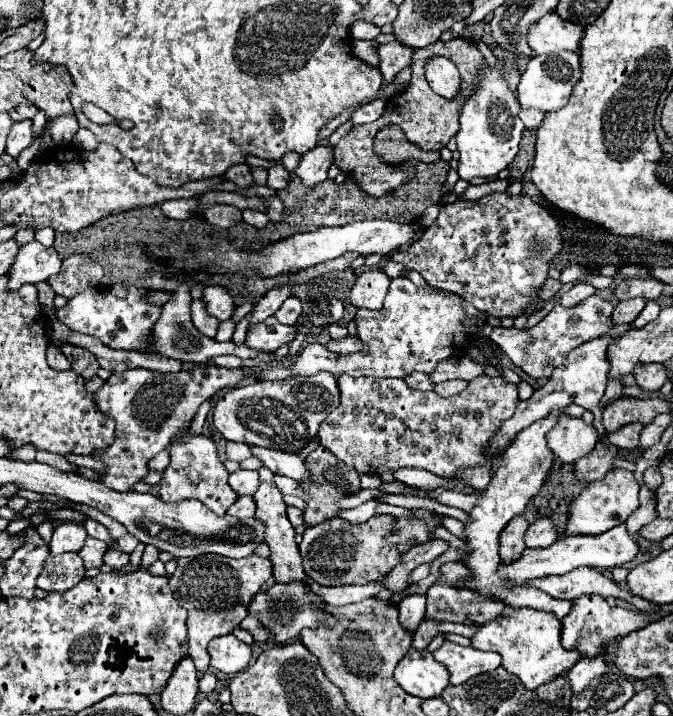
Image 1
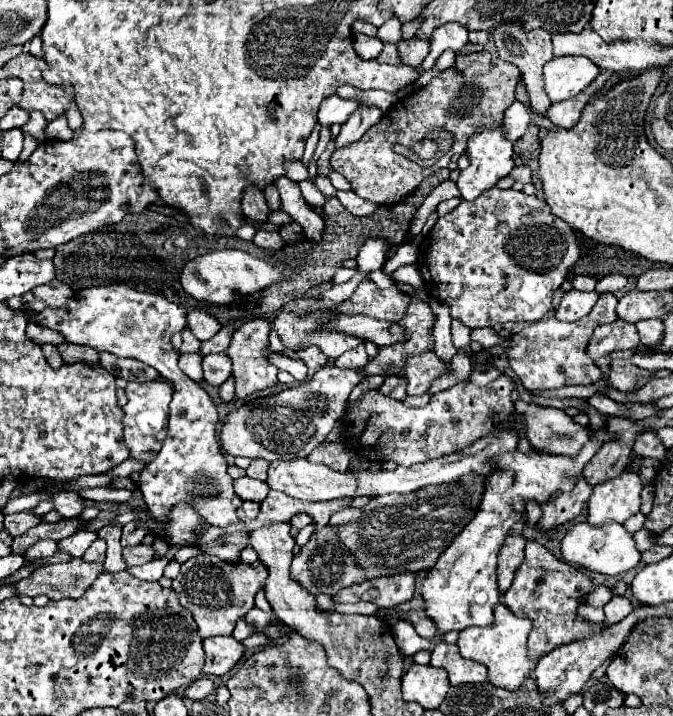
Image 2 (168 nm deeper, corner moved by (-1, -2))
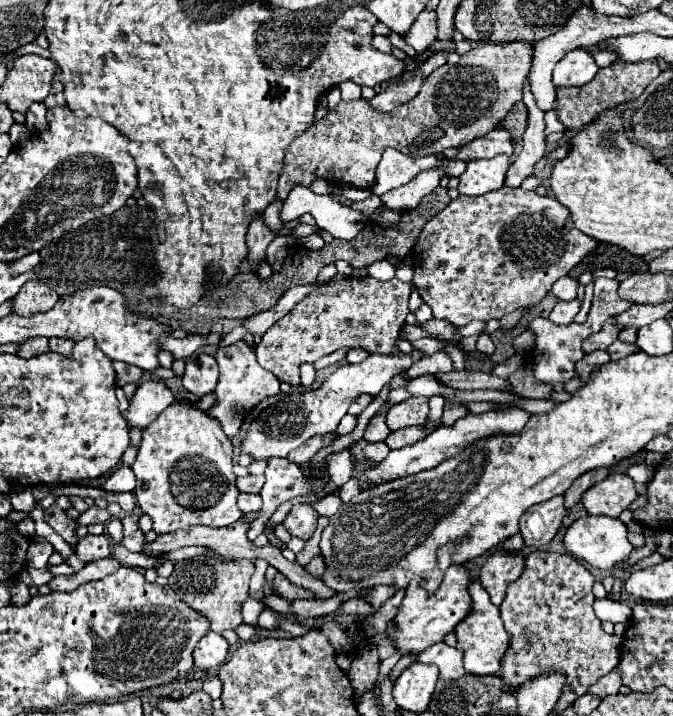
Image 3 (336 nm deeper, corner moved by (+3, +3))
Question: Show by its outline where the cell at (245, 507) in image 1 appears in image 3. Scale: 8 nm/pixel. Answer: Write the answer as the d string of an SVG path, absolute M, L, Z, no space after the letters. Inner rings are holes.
M240 493L240 497L238 497L238 509L240 509L242 513L248 513L248 511L260 511L260 509L262 509L262 497L260 497L260 495Z

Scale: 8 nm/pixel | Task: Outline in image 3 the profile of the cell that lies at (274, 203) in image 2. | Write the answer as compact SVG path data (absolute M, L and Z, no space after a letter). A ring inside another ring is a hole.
M274 199L266 209L264 209L264 223L272 229L272 231L280 231L282 221L280 221L280 209L282 209L284 201Z

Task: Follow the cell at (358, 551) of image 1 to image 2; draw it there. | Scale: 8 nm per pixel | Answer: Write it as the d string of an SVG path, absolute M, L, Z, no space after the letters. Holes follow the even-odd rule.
M324 526L320 532L316 532L308 540L308 544L304 548L300 548L300 552L292 560L290 574L308 592L312 592L312 594L328 594L328 596L334 596L338 590L350 586L350 584L366 580L364 570L354 564L354 556L336 538L336 526Z

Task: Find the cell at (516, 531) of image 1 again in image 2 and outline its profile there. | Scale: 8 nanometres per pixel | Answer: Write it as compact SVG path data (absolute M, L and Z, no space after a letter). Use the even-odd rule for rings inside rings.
M510 534L498 552L498 570L496 572L498 572L498 588L502 590L502 594L510 588L510 584L514 580L514 572L516 572L518 564L522 564L524 546L526 546L524 536Z

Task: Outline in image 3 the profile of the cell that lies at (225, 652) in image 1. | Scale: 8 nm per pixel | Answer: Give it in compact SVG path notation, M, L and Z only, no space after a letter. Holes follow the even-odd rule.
M208 631L200 641L198 641L198 647L194 649L194 665L198 669L218 669L224 661L226 661L226 655L228 655L228 641L214 633L214 631Z

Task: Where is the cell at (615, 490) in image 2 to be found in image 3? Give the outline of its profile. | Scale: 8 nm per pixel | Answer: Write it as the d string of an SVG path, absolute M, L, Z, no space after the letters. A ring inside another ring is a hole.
M610 473L602 483L590 487L584 495L582 495L582 503L586 507L586 511L590 515L608 515L608 517L618 517L624 509L628 509L628 505L638 497L636 489L634 489L634 481L626 475L626 473Z

